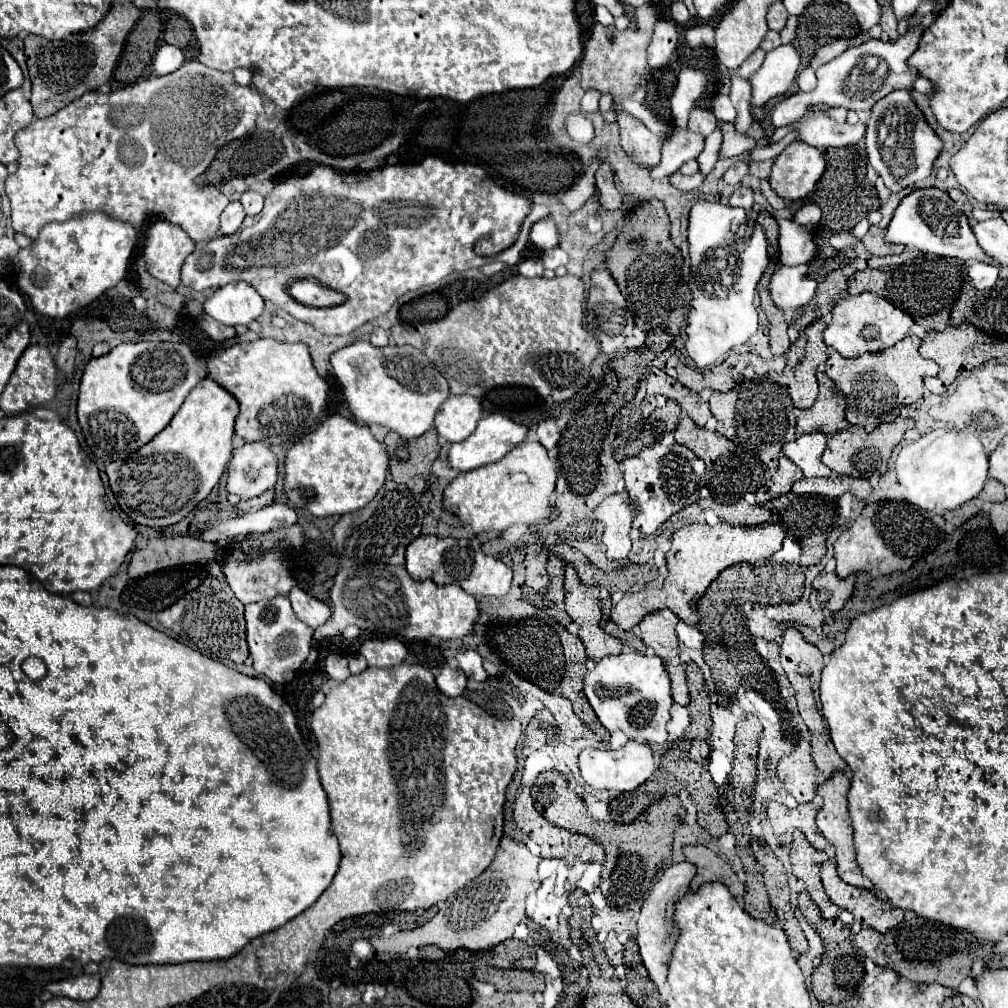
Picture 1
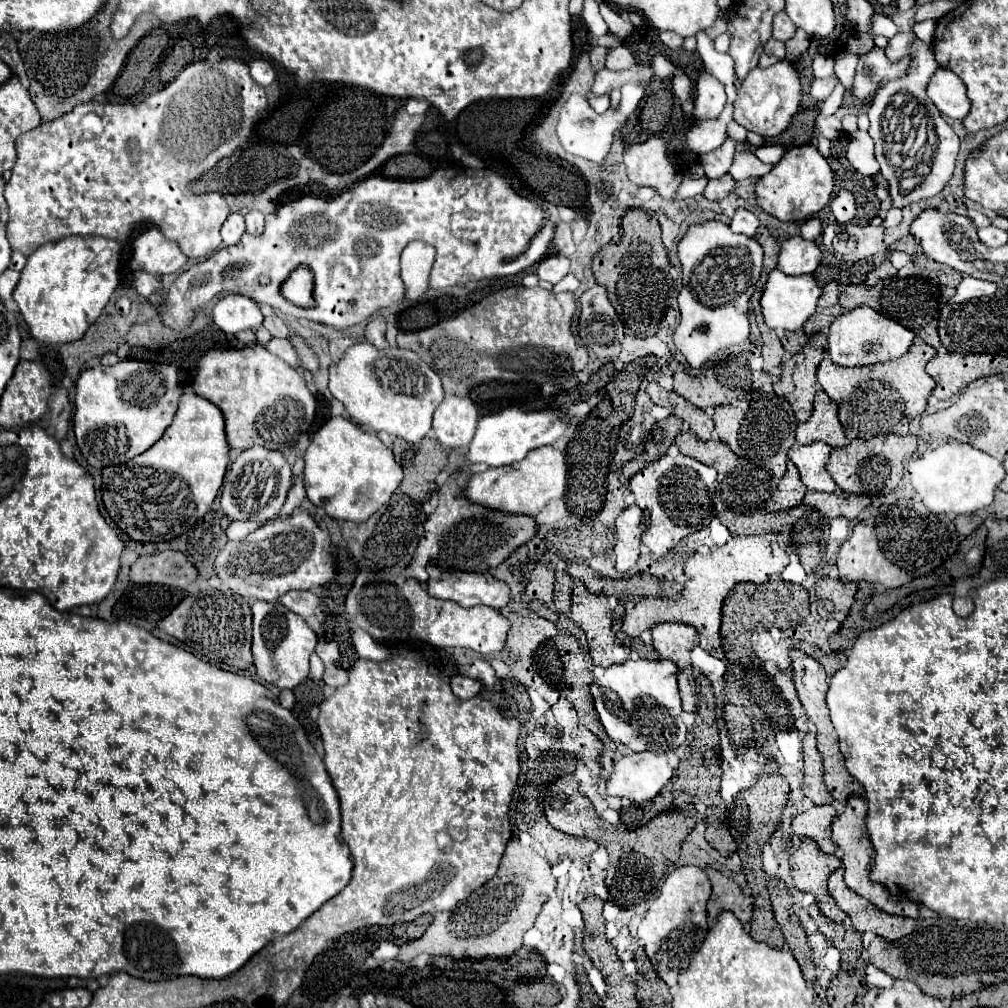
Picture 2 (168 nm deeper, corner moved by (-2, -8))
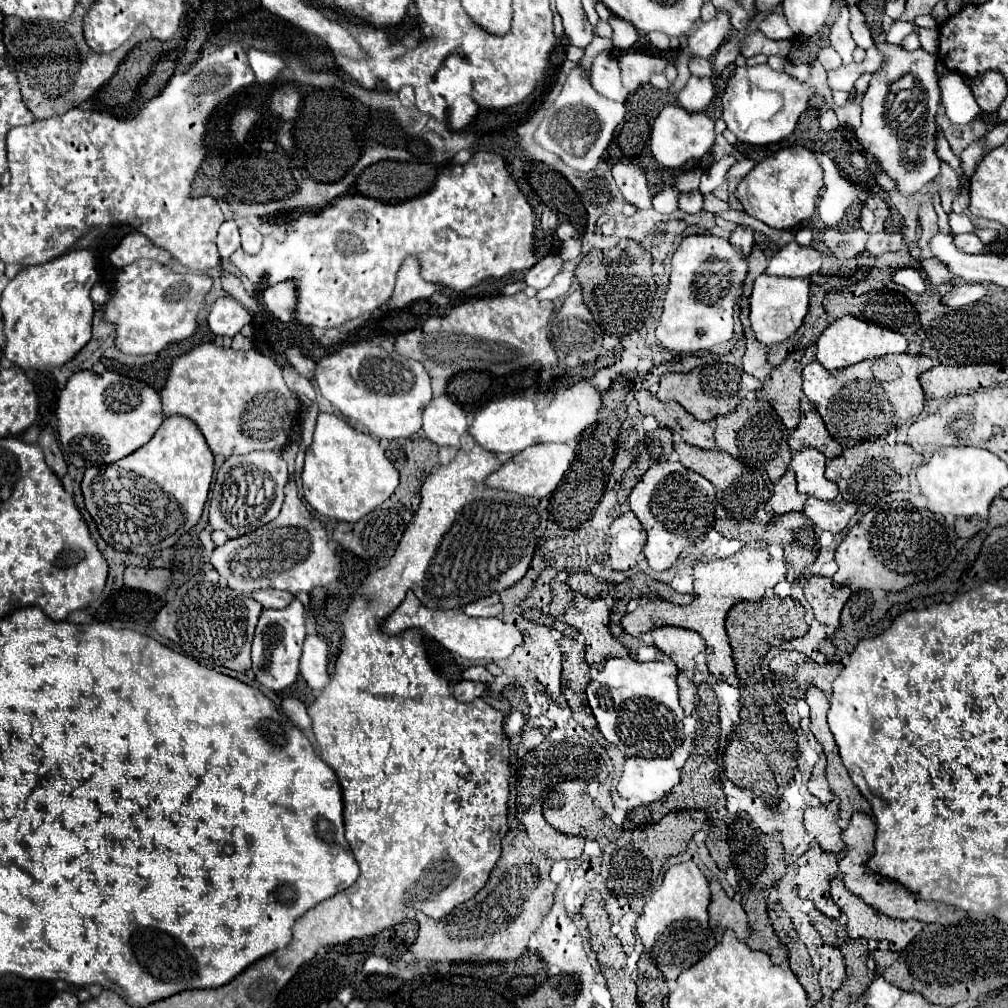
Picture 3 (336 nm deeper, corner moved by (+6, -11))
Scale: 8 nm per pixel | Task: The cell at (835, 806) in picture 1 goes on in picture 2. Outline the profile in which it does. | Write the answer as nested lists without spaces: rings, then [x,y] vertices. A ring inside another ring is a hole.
[[[851,797],[851,801],[845,805],[845,811],[841,815],[835,817],[833,821],[833,839],[839,845],[839,849],[843,851],[843,867],[845,867],[845,883],[851,891],[859,893],[861,897],[867,897],[873,905],[877,905],[879,909],[885,909],[891,915],[903,915],[903,917],[913,917],[913,919],[926,919],[935,916],[935,913],[921,903],[909,901],[909,899],[899,899],[895,895],[891,895],[883,885],[875,883],[869,879],[869,869],[875,857],[875,849],[869,841],[869,833],[865,827],[865,815],[867,815],[867,803],[861,797]]]

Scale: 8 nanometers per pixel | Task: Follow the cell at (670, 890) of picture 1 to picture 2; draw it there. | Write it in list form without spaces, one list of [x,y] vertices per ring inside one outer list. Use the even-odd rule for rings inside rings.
[[[685,865],[677,867],[663,883],[661,895],[649,907],[645,919],[639,925],[639,939],[645,943],[645,951],[659,973],[659,977],[669,985],[677,985],[681,969],[685,969],[691,957],[697,953],[701,941],[707,937],[707,901],[711,897],[711,883],[701,867]]]

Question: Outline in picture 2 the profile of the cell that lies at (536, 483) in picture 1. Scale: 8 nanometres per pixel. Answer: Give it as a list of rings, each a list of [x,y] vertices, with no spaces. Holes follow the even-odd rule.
[[[545,445],[527,453],[527,457],[519,463],[491,467],[487,471],[471,475],[465,495],[473,503],[481,503],[505,513],[537,515],[551,499],[561,499],[565,495],[565,485],[567,485],[565,453],[551,445]]]

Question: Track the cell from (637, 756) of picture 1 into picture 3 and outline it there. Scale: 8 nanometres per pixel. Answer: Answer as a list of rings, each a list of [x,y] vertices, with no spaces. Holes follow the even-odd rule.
[[[627,758],[625,764],[623,764],[623,772],[621,772],[619,784],[617,784],[617,792],[619,792],[621,798],[629,798],[628,800],[633,807],[655,802],[679,782],[679,774],[681,772],[673,764],[671,758],[653,758],[653,760]]]

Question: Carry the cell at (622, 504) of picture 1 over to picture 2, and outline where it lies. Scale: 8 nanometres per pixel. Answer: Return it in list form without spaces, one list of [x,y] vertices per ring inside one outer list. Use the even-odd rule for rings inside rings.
[[[631,505],[625,511],[621,511],[621,515],[615,521],[617,533],[617,543],[614,547],[615,569],[627,572],[637,563],[641,535],[645,533],[645,529],[647,529],[645,515],[637,505]]]

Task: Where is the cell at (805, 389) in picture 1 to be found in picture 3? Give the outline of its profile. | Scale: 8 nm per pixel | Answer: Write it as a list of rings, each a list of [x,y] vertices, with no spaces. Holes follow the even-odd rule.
[[[815,344],[801,348],[787,356],[787,360],[773,368],[773,372],[763,382],[763,388],[757,392],[759,400],[771,402],[775,412],[781,416],[787,428],[799,424],[799,398],[801,398],[801,370],[815,356]]]

